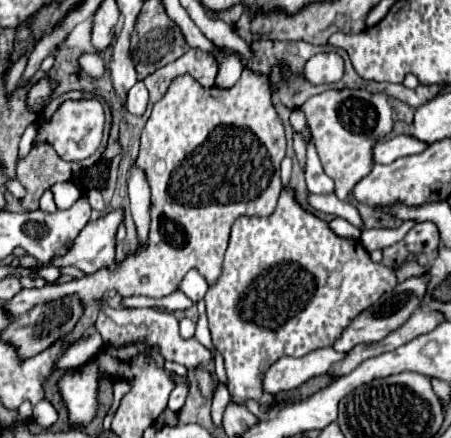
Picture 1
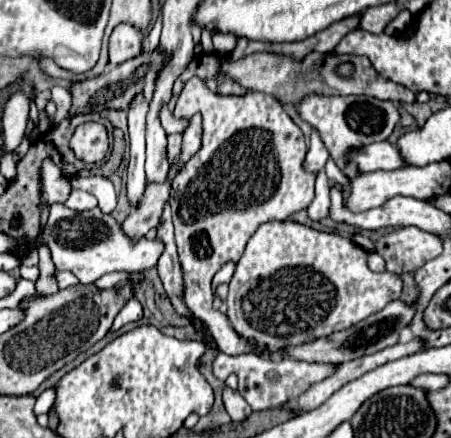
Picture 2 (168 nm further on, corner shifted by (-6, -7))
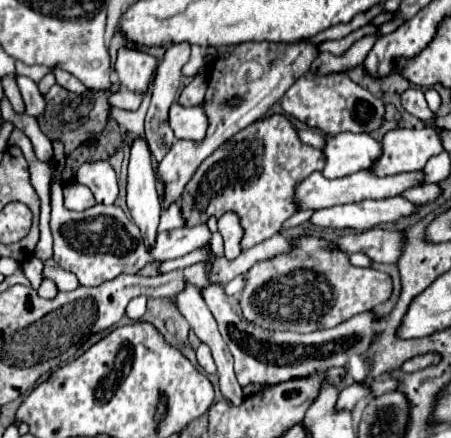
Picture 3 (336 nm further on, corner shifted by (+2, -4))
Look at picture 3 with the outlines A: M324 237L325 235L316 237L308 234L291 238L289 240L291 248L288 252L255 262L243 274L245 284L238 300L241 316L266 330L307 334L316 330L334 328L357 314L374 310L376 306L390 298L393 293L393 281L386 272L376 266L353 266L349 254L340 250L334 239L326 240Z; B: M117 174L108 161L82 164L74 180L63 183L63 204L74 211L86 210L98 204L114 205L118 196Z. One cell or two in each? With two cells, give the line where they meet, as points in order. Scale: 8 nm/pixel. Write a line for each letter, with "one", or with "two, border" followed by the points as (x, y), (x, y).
A: one
B: two, border (74, 179), (91, 191), (96, 202)

